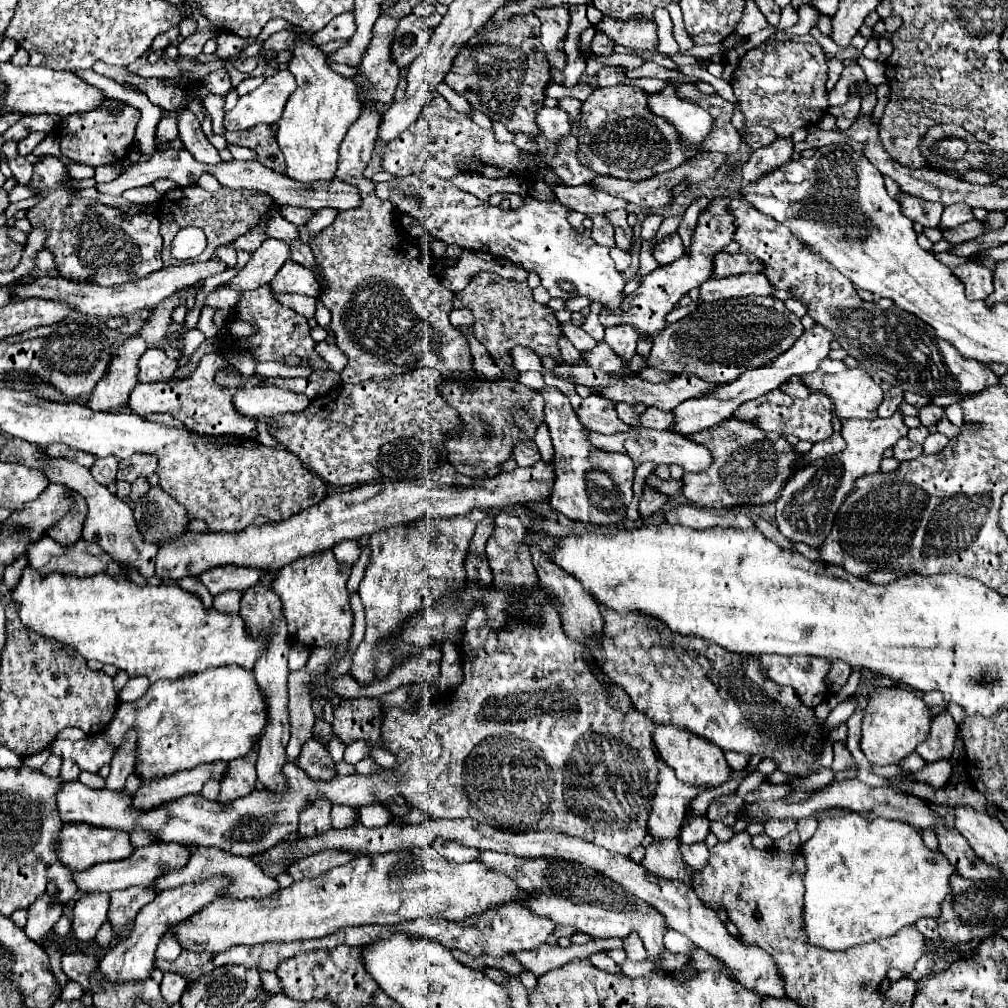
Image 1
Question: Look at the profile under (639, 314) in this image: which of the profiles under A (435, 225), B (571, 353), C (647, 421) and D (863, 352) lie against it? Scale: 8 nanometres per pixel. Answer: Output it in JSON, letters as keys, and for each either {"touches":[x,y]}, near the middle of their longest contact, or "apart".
{"A":{"touches":[612,309]},"B":"apart","C":"apart","D":{"touches":[732,218]}}

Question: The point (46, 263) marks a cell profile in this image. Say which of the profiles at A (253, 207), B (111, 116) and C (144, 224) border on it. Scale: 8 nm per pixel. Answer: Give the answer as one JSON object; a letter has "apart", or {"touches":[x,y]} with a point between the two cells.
{"A":"apart","B":"apart","C":{"touches":[54,260]}}

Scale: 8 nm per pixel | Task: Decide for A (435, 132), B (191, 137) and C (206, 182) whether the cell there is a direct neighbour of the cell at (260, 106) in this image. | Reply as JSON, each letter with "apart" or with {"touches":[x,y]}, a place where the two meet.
{"A":"apart","B":"apart","C":"apart"}

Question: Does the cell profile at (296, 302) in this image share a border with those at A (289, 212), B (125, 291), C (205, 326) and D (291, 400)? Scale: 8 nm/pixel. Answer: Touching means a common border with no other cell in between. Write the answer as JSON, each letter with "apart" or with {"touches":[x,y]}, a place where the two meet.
{"A":"apart","B":"apart","C":"apart","D":"apart"}

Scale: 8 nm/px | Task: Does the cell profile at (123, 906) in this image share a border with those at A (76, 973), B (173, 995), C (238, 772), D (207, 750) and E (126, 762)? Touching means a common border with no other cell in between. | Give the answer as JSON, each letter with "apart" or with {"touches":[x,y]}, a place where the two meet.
{"A":"apart","B":"apart","C":"apart","D":"apart","E":"apart"}

